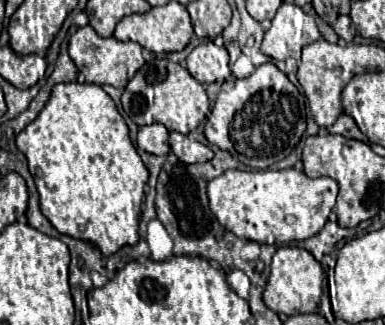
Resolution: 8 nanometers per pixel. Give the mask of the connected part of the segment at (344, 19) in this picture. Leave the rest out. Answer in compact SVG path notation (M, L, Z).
M340 16L340 18L336 20L336 24L334 24L334 32L336 32L342 40L352 42L352 38L354 38L356 30L354 30L354 26L352 26L350 16Z

